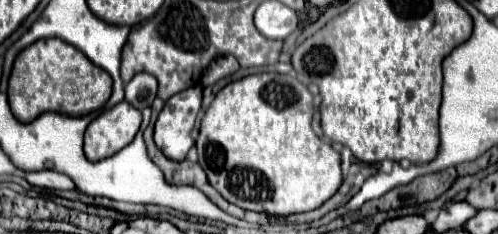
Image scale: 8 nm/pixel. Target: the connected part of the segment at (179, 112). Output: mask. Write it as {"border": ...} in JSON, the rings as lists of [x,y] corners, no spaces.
{"border":[[[193,86],[191,90],[183,90],[165,102],[157,122],[153,140],[171,160],[183,160],[189,148],[193,146],[191,128],[195,126],[195,118],[201,110],[201,86]]]}

